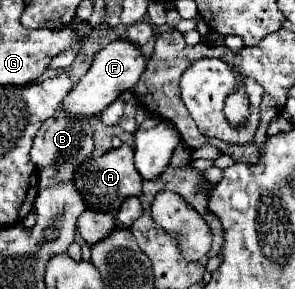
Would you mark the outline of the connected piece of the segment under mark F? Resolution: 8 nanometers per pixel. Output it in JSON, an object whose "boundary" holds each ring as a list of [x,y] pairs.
{"boundary":[[[116,39],[110,45],[106,45],[100,53],[96,53],[92,67],[78,81],[78,85],[68,93],[62,107],[64,111],[76,115],[86,115],[86,117],[100,115],[118,95],[132,89],[140,81],[144,71],[146,71],[146,57],[142,55],[142,49],[128,39]]]}

